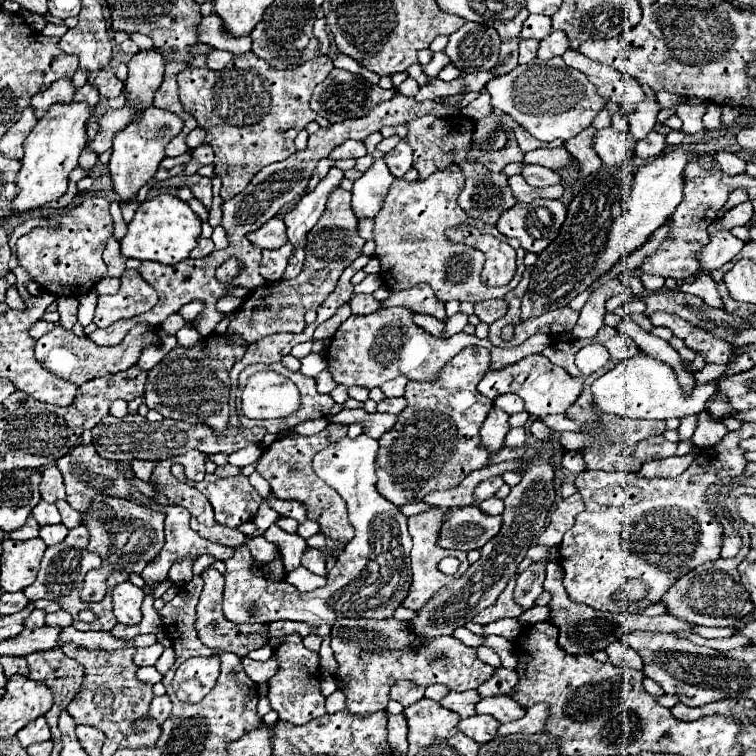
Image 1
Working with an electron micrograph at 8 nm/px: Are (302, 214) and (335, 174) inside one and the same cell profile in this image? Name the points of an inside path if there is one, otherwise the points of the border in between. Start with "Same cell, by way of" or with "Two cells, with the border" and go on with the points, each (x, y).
Same cell, by way of (319, 194)

